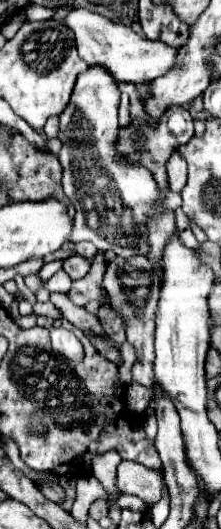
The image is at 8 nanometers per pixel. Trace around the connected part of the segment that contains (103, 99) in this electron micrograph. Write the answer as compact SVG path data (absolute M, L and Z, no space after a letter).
M89 67L79 75L71 101L59 115L61 151L59 161L63 165L63 191L71 199L75 209L75 227L71 241L91 241L99 251L113 251L119 257L147 255L147 217L153 205L175 211L181 207L181 195L167 191L161 197L159 185L145 167L129 163L129 157L121 155L115 147L119 139L119 87L113 77L101 67Z

